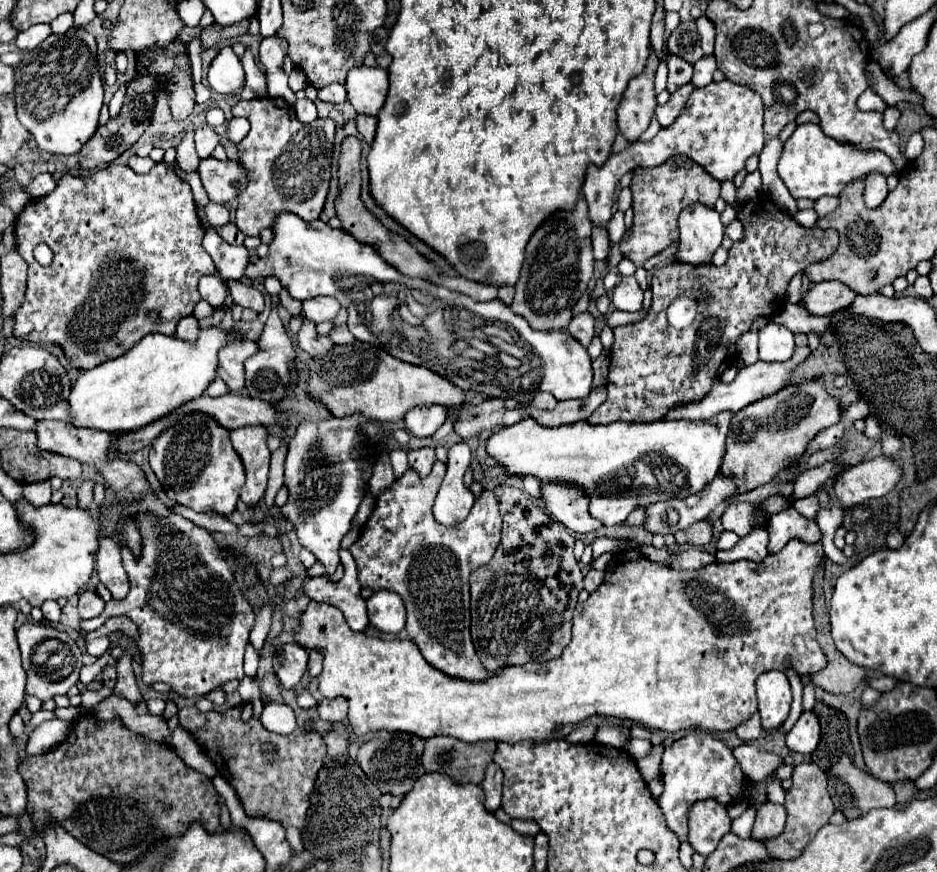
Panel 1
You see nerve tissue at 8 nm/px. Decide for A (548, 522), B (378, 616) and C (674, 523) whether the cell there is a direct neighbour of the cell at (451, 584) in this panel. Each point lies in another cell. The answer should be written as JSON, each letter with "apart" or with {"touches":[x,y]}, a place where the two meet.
{"A":{"touches":[469,591]},"B":{"touches":[402,600]},"C":"apart"}

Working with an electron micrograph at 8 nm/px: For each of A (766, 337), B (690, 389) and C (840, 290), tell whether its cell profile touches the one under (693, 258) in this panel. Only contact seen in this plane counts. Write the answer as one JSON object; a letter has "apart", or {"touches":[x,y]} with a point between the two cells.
{"A":"apart","B":{"touches":[691,264]},"C":"apart"}

